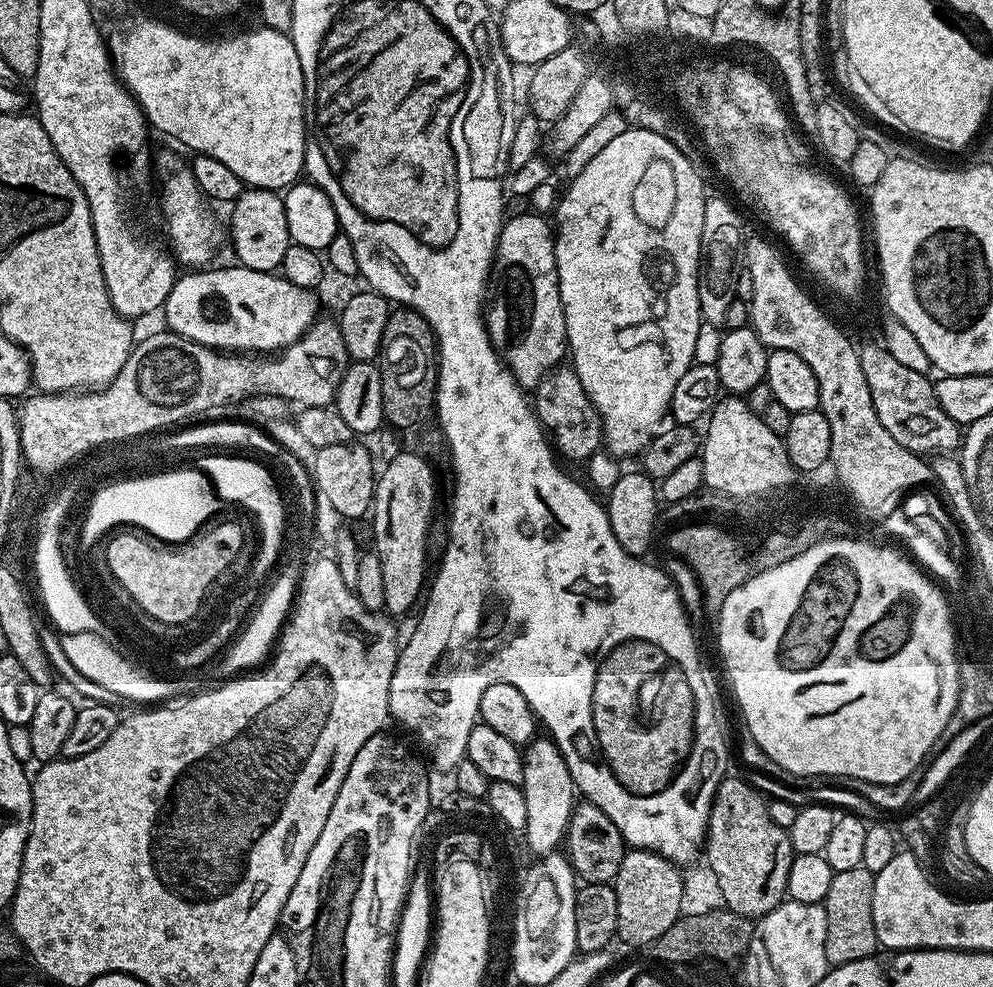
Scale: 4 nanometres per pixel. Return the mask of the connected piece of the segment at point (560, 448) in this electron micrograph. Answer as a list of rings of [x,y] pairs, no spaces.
[[[557,366],[545,372],[534,390],[534,411],[553,449],[563,459],[565,456],[568,460],[586,462],[595,452],[601,451],[606,440],[604,421],[601,420],[594,402],[590,402],[586,390],[582,390],[582,382],[575,368]]]

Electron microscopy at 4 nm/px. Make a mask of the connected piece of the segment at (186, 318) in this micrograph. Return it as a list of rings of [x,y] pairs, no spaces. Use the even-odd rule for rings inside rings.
[[[216,267],[177,275],[162,317],[168,323],[165,325],[182,338],[240,354],[276,354],[304,337],[316,323],[320,304],[313,289],[294,286],[276,272]]]

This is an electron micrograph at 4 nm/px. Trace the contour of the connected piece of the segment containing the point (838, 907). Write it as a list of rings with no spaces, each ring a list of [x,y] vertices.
[[[863,865],[851,870],[842,870],[833,873],[829,893],[823,903],[827,914],[826,960],[829,967],[833,968],[848,965],[850,962],[860,961],[864,957],[875,955],[877,953],[879,944],[874,929],[872,906],[875,881],[875,873],[866,870]]]

